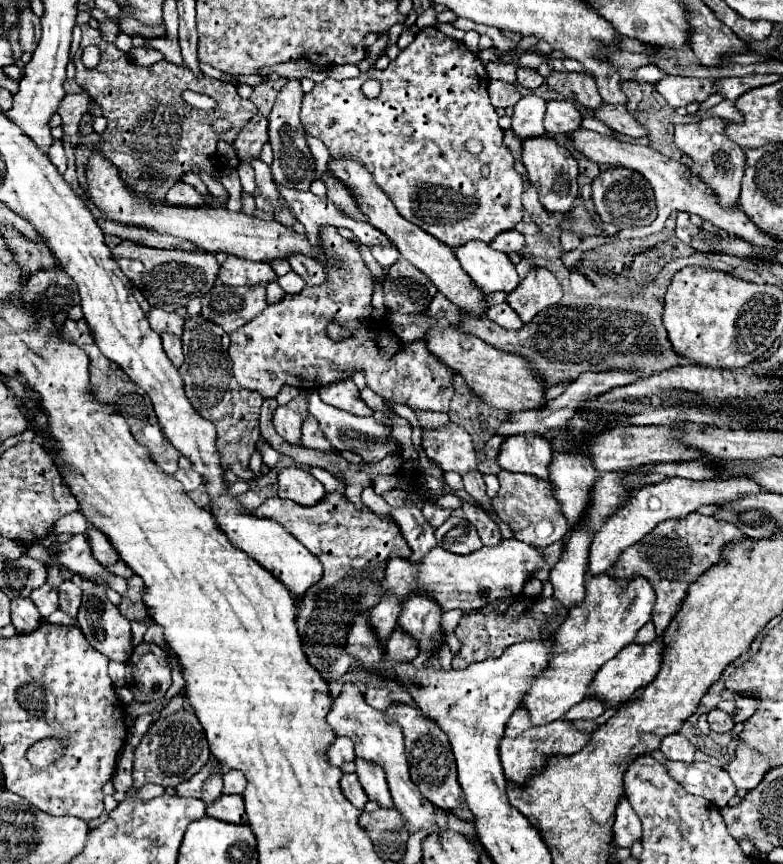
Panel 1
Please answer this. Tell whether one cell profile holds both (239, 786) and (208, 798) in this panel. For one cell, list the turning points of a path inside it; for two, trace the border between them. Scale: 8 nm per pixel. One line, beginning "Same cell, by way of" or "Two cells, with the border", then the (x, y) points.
Two cells, with the border (222, 794), (224, 784), (223, 776), (225, 770)

